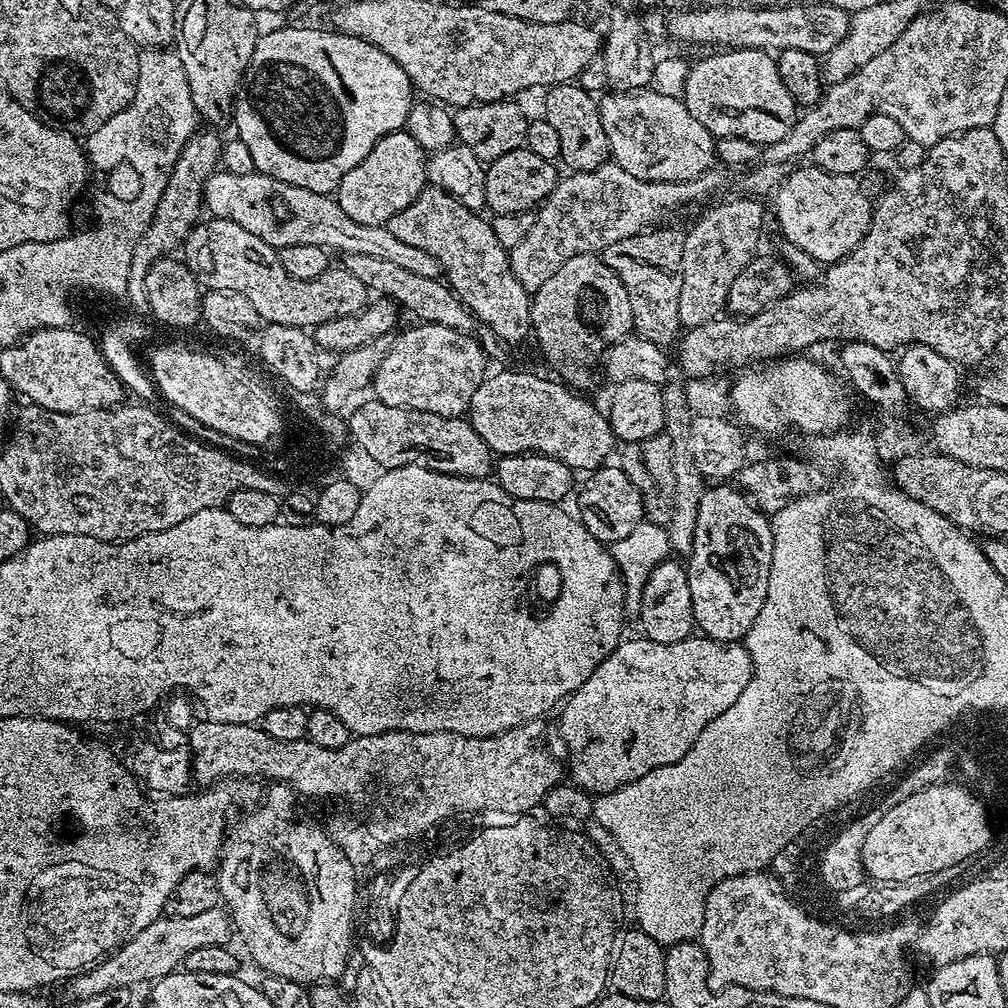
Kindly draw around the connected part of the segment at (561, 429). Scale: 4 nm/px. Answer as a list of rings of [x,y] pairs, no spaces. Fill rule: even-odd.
[[[496,372],[489,375],[478,386],[478,390],[474,390],[474,398],[470,398],[470,406],[466,413],[467,419],[472,421],[474,430],[478,430],[480,437],[487,442],[488,447],[492,449],[493,453],[500,456],[509,456],[510,454],[518,454],[519,452],[540,452],[543,456],[549,456],[550,458],[558,458],[558,462],[562,462],[567,468],[573,470],[579,470],[581,468],[584,474],[587,474],[603,465],[604,460],[612,452],[612,444],[614,445],[614,437],[612,434],[612,427],[608,424],[607,415],[603,411],[600,412],[591,404],[588,400],[583,400],[583,395],[577,394],[570,388],[566,387],[559,379],[551,378],[547,380],[544,376],[535,376],[532,372]]]

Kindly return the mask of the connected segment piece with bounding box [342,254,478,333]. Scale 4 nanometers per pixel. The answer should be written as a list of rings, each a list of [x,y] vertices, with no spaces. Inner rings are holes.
[[[366,254],[344,256],[342,264],[350,274],[354,274],[354,278],[358,278],[358,282],[362,282],[362,286],[368,288],[369,293],[391,300],[403,311],[405,308],[406,311],[413,312],[417,321],[450,326],[450,330],[467,333],[473,331],[472,327],[477,327],[478,321],[472,315],[472,309],[463,304],[443,279],[421,278],[418,274],[410,274],[410,270],[402,270],[402,266],[397,266],[395,262],[382,262],[382,258],[369,258]]]

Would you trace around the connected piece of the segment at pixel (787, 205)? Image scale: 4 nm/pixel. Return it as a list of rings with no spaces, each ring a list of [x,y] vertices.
[[[805,166],[789,171],[774,193],[776,224],[783,239],[806,250],[821,266],[837,264],[862,242],[872,221],[873,201],[868,201],[861,181],[855,176],[839,176],[820,168]]]

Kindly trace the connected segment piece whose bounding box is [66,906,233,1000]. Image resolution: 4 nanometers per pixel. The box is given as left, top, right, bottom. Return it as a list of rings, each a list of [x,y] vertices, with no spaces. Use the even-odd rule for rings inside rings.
[[[217,906],[204,911],[203,914],[193,914],[190,918],[174,918],[161,915],[160,919],[150,922],[146,930],[134,934],[115,952],[98,961],[93,968],[79,972],[77,976],[67,981],[69,997],[72,1000],[90,998],[94,994],[103,994],[106,990],[119,988],[135,989],[135,984],[147,985],[149,982],[160,980],[164,976],[180,968],[182,958],[190,954],[190,950],[198,950],[202,946],[215,944],[227,945],[228,932],[233,931],[231,920],[223,907]]]

